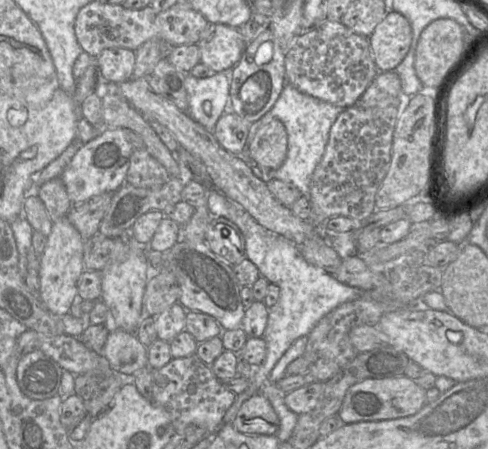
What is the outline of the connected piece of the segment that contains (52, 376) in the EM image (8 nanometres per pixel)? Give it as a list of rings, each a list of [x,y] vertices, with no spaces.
[[[35,349],[18,360],[18,385],[31,399],[48,399],[58,395],[63,371],[56,361]]]

